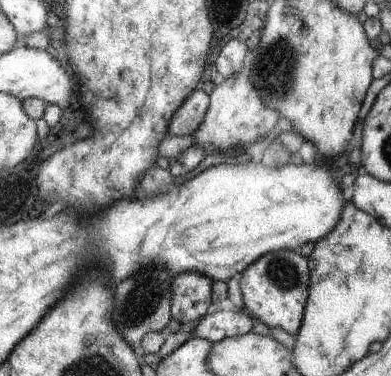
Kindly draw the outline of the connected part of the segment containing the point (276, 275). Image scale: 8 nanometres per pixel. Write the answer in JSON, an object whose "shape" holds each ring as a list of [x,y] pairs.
{"shape":[[[291,250],[267,253],[259,260],[253,261],[240,277],[243,310],[269,328],[282,328],[287,333],[297,336],[297,330],[302,325],[303,306],[307,306],[308,292],[311,289],[307,257],[299,251]]]}

